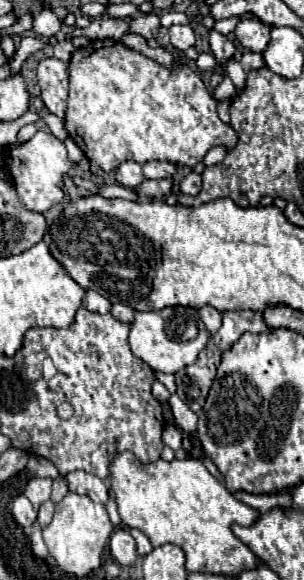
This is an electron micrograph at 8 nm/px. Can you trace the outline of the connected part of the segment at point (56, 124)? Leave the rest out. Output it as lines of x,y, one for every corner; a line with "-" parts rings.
47,113
41,116
52,134
60,141
64,141
68,137
68,132
65,128
64,119
58,118
56,115

